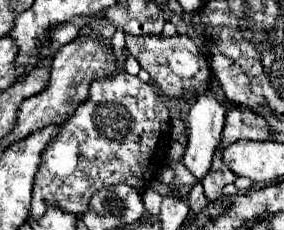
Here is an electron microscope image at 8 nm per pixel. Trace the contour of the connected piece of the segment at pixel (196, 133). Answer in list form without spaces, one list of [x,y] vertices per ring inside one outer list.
[[[215,80],[215,88],[211,88],[211,92],[203,92],[193,100],[193,106],[191,106],[191,112],[189,112],[189,142],[187,142],[187,150],[185,150],[185,156],[183,156],[183,164],[199,180],[211,168],[213,150],[219,146],[221,130],[223,130],[223,124],[225,124],[225,104],[223,104],[223,100],[227,100],[227,96],[217,82],[219,80]]]

